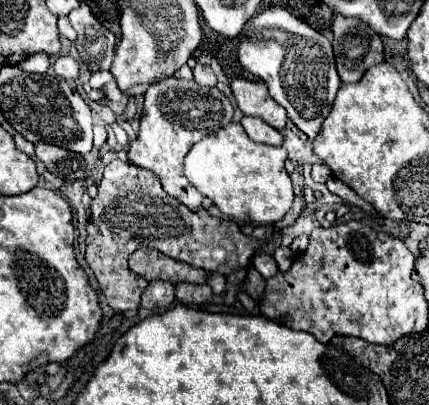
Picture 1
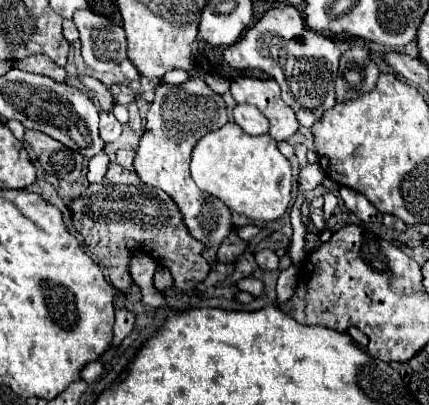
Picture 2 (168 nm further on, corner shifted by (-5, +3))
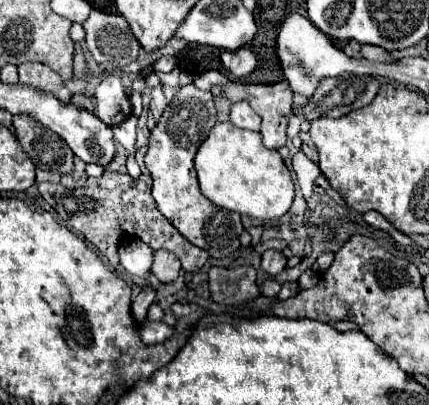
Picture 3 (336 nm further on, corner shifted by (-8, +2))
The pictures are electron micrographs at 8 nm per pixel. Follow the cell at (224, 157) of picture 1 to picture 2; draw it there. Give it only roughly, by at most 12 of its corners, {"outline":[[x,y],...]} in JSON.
{"outline":[[233,121],[199,141],[191,175],[231,211],[275,221],[291,165]]}

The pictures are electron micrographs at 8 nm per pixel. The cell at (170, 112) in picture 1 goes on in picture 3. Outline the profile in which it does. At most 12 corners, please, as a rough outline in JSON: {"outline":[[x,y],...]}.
{"outline":[[186,84],[150,132],[158,210],[194,246],[228,258],[240,214],[198,188],[194,154],[216,126],[210,92]]}

